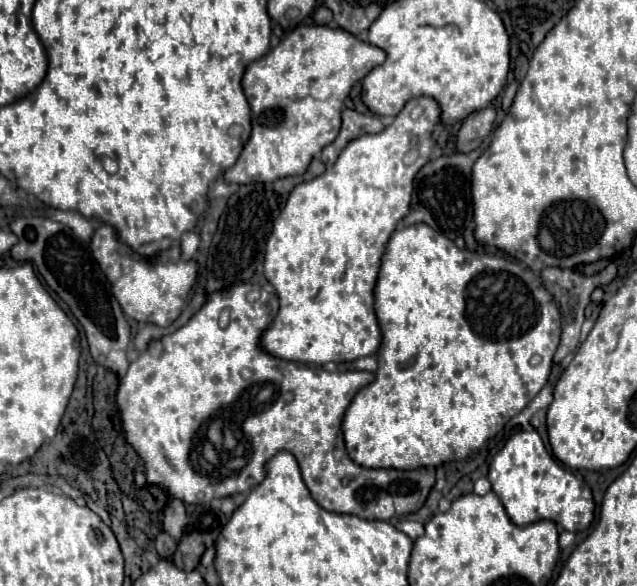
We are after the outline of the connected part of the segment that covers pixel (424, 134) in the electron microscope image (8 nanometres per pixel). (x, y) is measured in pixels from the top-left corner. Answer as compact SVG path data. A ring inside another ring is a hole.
M416 97L404 105L390 127L376 135L364 135L350 141L330 171L324 171L316 179L300 183L290 191L284 209L274 221L264 251L264 277L276 289L280 301L278 315L260 337L260 347L266 349L266 353L284 361L318 365L328 361L344 363L378 353L382 335L374 315L374 285L380 257L396 223L410 211L412 181L428 161L432 129L438 125L438 117L440 109L432 97ZM414 107L422 107L420 119L412 117ZM342 231L354 233L348 235L346 245L342 245Z

